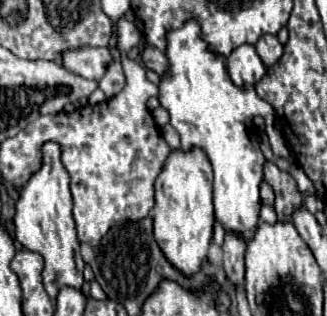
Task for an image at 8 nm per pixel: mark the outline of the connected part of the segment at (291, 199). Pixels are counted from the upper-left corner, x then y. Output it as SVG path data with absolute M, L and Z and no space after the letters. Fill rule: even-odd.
M267 161L265 167L263 167L263 179L273 187L275 191L275 213L279 219L283 221L291 221L291 213L301 207L301 193L297 189L297 183L295 179L277 169L277 165L273 161Z

